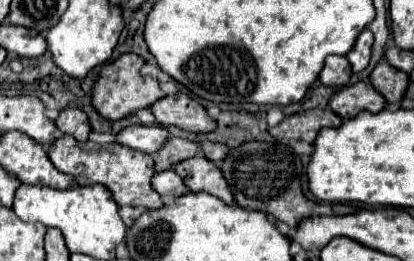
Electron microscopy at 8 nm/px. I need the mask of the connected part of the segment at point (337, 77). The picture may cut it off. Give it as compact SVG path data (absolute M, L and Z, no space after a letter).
M330 55L324 63L324 69L320 71L320 81L322 85L328 87L344 87L348 85L350 77L352 77L352 67L348 59L340 55Z

